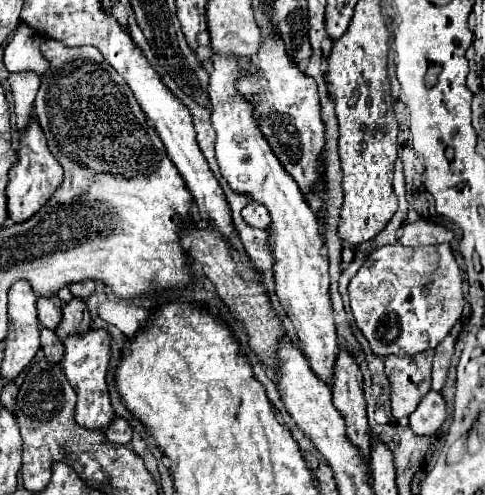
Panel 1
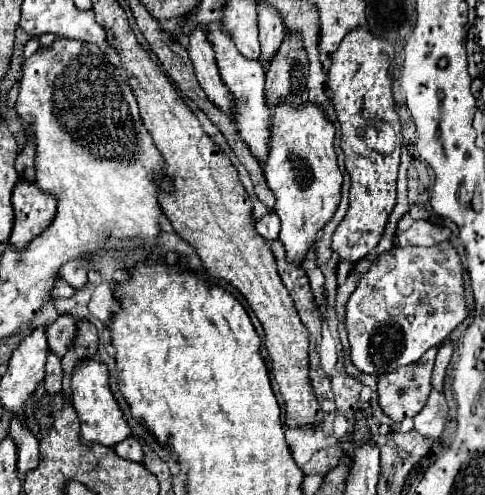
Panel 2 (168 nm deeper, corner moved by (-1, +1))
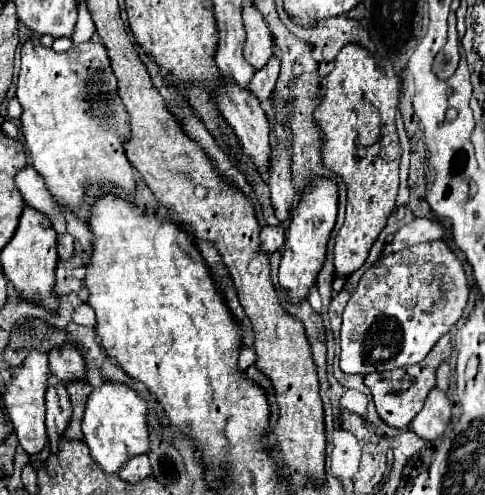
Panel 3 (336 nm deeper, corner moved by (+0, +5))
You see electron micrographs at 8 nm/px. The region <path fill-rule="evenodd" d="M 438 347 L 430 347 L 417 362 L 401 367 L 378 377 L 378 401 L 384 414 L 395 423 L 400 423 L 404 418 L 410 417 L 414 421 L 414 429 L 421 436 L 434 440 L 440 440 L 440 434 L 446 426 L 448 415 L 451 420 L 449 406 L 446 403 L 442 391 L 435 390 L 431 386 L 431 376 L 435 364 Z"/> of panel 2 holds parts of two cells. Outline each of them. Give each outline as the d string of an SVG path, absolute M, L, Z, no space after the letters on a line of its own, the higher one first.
M430 347L429 350L423 354L417 362L401 367L399 370L394 370L387 374L381 374L378 377L378 401L380 408L384 411L384 414L393 420L395 423L400 423L404 418L413 418L421 412L426 401L428 401L428 395L433 390L431 386L431 376L433 372L433 366L435 364L436 353L438 347Z
M433 389L428 395L428 401L414 417L414 429L419 432L421 436L434 440L440 440L440 434L446 426L448 415L451 420L451 413L449 406L446 403L442 391Z

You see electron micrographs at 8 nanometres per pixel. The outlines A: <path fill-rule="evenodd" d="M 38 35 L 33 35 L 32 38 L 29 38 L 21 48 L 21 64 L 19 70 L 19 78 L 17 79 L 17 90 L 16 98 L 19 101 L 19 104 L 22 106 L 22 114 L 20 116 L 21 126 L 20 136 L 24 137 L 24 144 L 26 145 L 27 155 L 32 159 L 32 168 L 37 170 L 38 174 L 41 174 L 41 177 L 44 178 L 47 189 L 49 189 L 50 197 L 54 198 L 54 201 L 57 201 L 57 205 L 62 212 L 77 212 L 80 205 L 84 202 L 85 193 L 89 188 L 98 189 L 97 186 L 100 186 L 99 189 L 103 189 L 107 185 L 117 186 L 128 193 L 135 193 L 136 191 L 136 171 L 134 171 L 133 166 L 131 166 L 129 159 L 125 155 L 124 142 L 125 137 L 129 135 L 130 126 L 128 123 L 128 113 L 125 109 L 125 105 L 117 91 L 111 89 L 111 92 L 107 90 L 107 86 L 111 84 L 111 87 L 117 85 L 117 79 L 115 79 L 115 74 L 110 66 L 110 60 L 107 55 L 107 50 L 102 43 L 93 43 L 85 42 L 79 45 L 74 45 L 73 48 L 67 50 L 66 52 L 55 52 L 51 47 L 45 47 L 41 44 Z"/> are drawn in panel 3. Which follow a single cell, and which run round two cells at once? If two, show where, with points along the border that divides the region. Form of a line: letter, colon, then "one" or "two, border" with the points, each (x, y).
A: one

